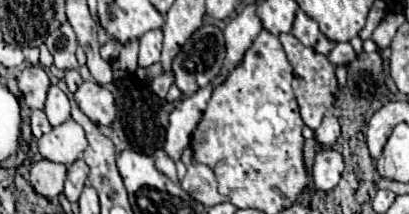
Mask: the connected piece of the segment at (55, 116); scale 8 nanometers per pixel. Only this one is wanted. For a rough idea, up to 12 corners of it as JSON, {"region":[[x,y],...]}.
{"region":[[59,86],[47,92],[45,114],[51,126],[63,124],[69,98]]}

